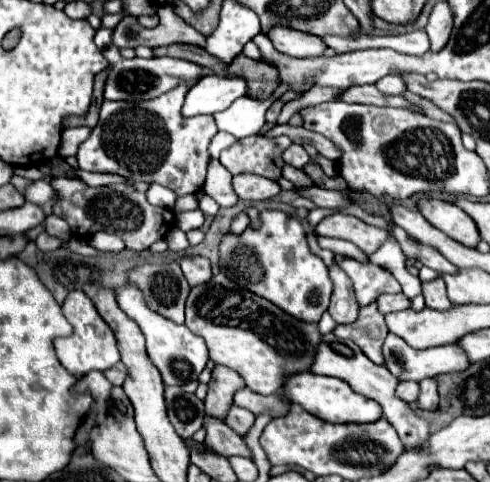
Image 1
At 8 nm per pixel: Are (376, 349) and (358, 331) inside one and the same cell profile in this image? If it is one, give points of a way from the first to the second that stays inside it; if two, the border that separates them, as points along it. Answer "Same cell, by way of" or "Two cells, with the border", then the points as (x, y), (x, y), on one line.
Same cell, by way of (367, 342)

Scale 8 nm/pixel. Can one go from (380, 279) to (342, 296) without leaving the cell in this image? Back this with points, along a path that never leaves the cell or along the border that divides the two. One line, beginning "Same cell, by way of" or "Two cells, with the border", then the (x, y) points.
Two cells, with the border (338, 264), (339, 268), (351, 279), (360, 307)

